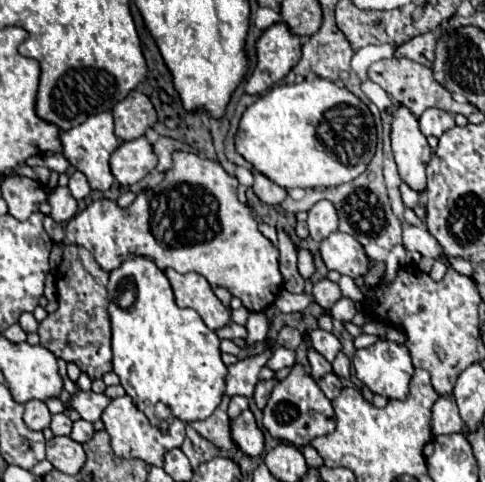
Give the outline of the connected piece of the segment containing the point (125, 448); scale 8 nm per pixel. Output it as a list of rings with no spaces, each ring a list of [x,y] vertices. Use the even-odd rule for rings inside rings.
[[[122,396],[114,398],[110,406],[102,414],[102,422],[106,424],[106,432],[112,436],[112,448],[120,458],[140,458],[152,466],[162,466],[164,464],[164,454],[172,448],[178,448],[184,440],[184,422],[182,420],[172,420],[168,426],[168,432],[162,432],[158,426],[152,426],[150,420],[134,406],[132,398]]]

